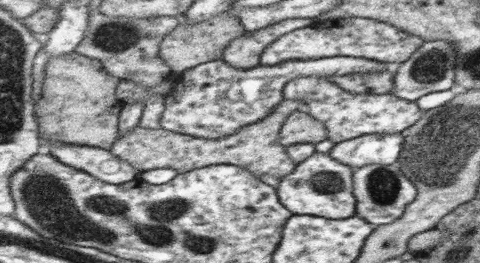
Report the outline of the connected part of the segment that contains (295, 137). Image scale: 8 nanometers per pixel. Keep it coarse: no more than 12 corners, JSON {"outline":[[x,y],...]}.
{"outline":[[306,109],[294,111],[278,144],[316,144],[329,131]]}

